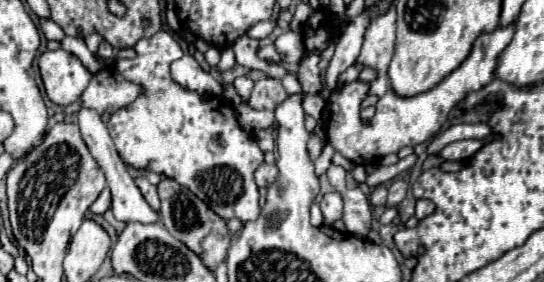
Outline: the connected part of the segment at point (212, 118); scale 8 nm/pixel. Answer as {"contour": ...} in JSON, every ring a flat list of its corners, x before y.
{"contour":[[162,29,150,37,150,39,140,39,136,43,136,57,134,59,118,59,116,61,116,71,132,81,142,85,140,97,130,105,120,111,116,111,110,121,108,121,108,131,110,137,116,143,116,149,122,157,124,163,138,167,138,169,154,169,160,175,166,175,170,179,176,179,180,185,188,187,194,195,198,195,216,215,222,219,240,219,242,223,246,221,256,221,260,215,260,195,258,187,254,181,254,171,258,165,264,163,264,153,256,145,254,137,244,131,238,123,234,107,222,99,222,97,202,97,196,91,180,87,172,77,170,77,170,63,183,56,183,49,178,39,168,29]]}

